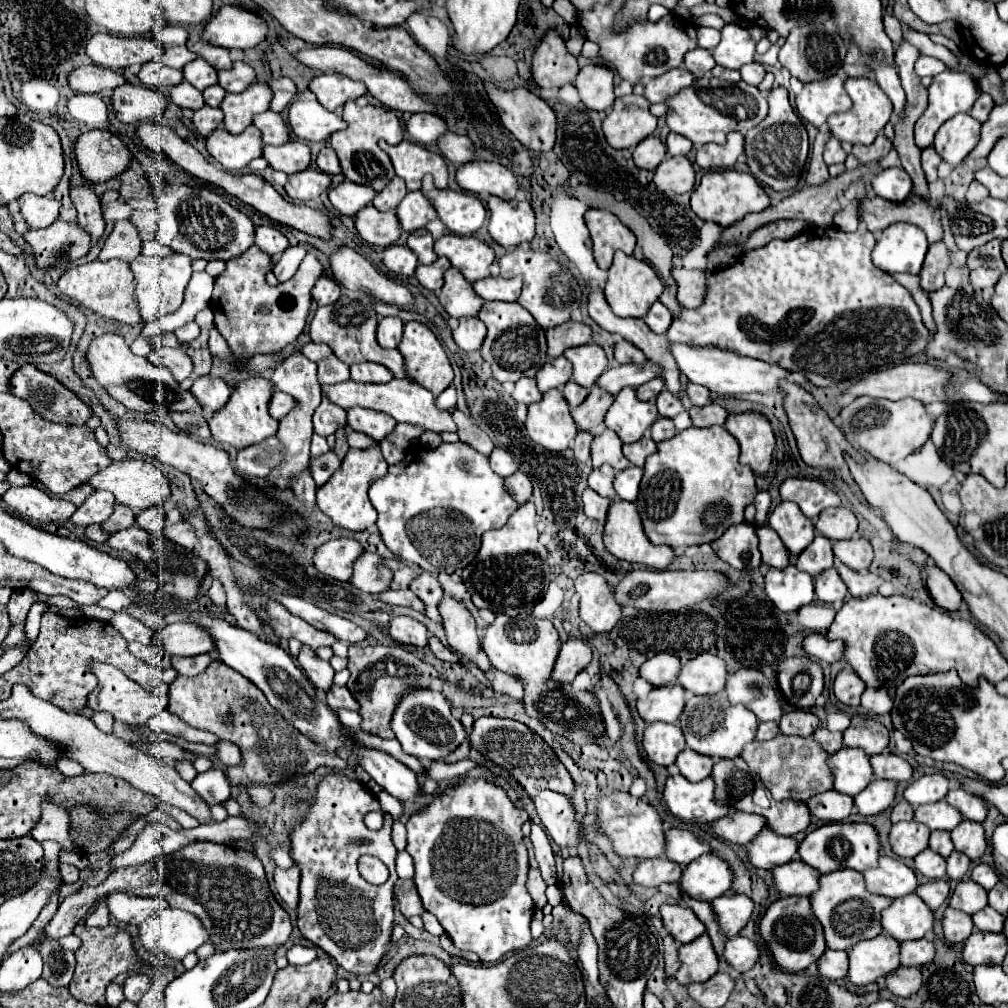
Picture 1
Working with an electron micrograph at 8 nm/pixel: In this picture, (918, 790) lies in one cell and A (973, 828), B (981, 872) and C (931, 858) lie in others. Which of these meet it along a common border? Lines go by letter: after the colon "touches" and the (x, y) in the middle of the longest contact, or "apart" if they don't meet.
A: apart
B: apart
C: apart

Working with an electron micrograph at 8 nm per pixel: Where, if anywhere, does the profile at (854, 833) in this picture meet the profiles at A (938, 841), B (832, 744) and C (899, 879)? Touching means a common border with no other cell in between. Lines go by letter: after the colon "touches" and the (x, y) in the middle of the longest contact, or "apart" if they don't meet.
A: apart
B: apart
C: touches (873, 866)

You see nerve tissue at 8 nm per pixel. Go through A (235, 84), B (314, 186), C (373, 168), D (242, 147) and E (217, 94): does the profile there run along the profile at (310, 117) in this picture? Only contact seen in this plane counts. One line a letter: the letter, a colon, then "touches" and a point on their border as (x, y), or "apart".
A: apart
B: apart
C: touches (338, 130)
D: apart
E: apart

